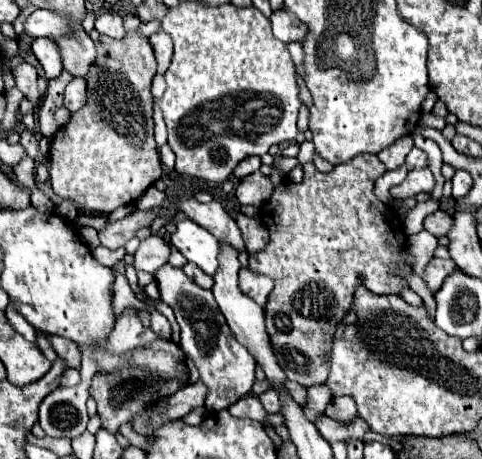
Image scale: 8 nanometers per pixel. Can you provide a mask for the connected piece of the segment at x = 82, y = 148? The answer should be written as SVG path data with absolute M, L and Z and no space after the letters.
M125 16L123 18L123 24L125 24L125 30L127 30L127 36L125 38L109 38L109 36L99 36L99 40L95 42L95 48L97 48L97 56L93 60L93 64L89 66L89 72L85 76L87 80L87 102L81 110L77 110L75 114L71 114L71 120L61 126L57 130L57 134L53 136L51 144L49 144L49 174L51 174L51 186L53 186L53 192L61 198L67 198L71 202L75 202L83 212L89 212L89 214L109 214L121 206L129 206L133 202L137 202L141 198L141 194L151 186L155 184L159 178L161 178L161 160L159 160L159 152L157 152L157 144L155 144L155 138L153 138L153 96L151 96L151 80L157 72L157 62L155 62L155 54L153 54L153 46L149 42L147 36L141 36L137 30L141 26L141 20L137 16Z

